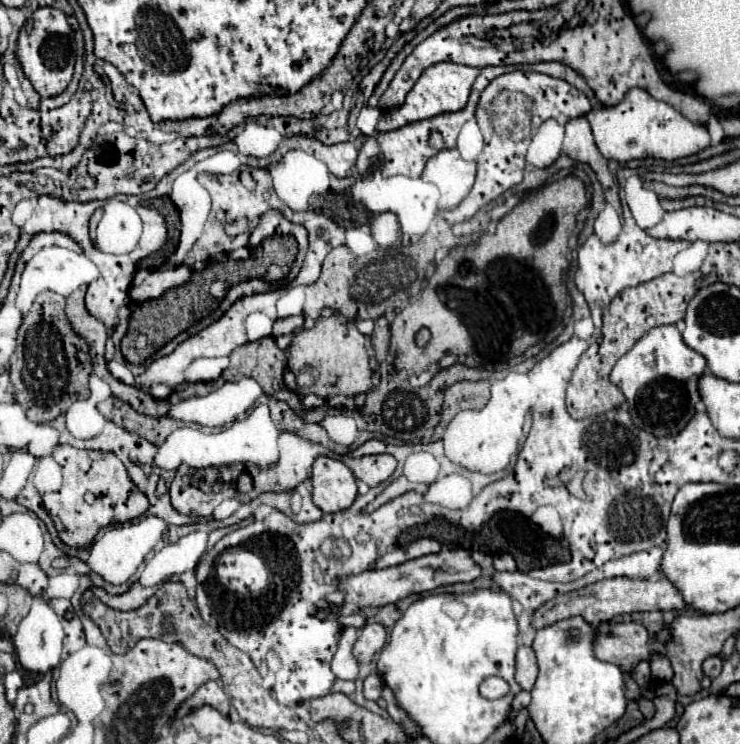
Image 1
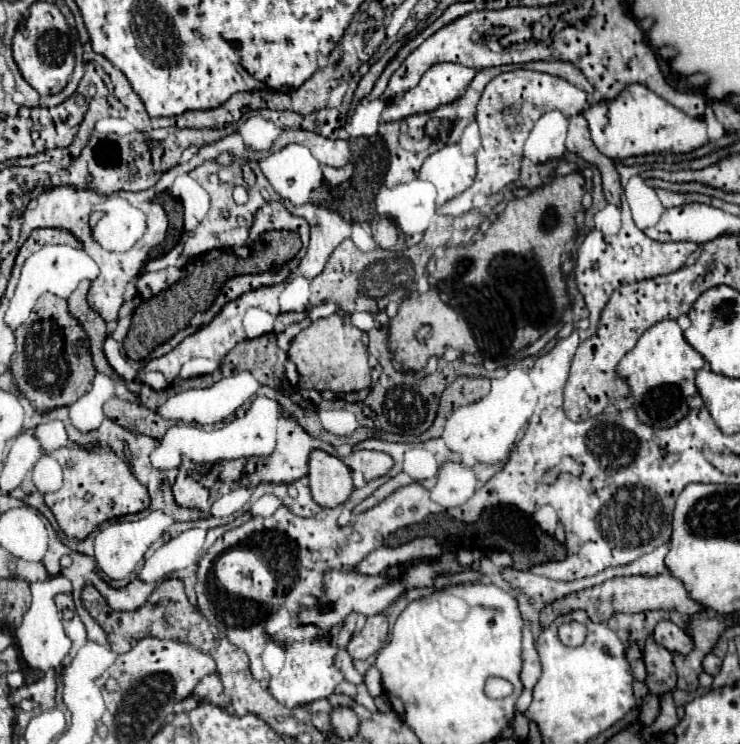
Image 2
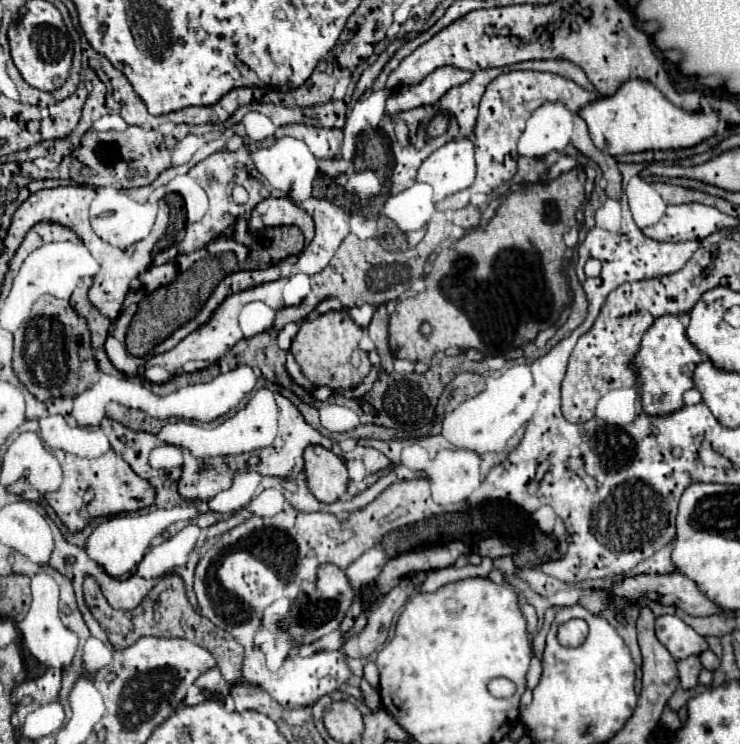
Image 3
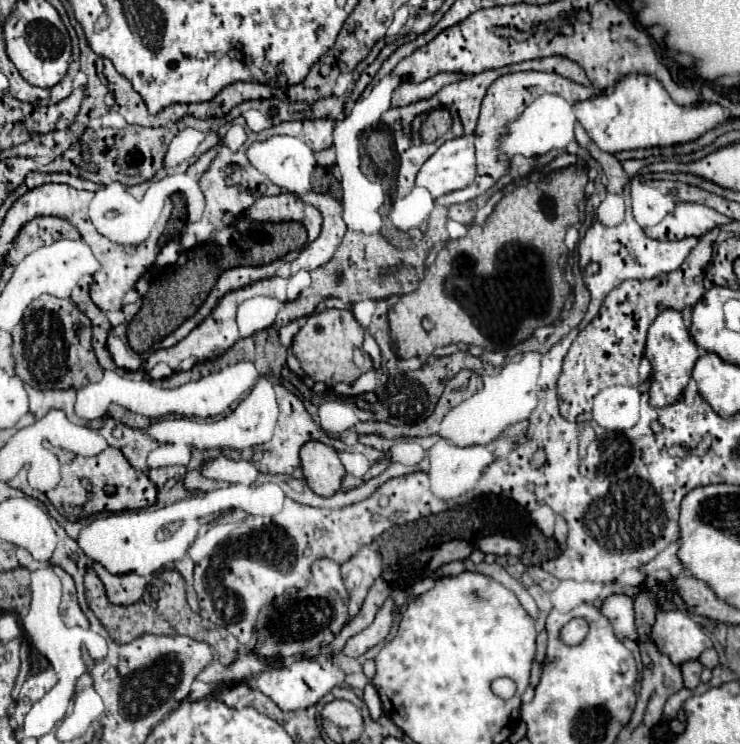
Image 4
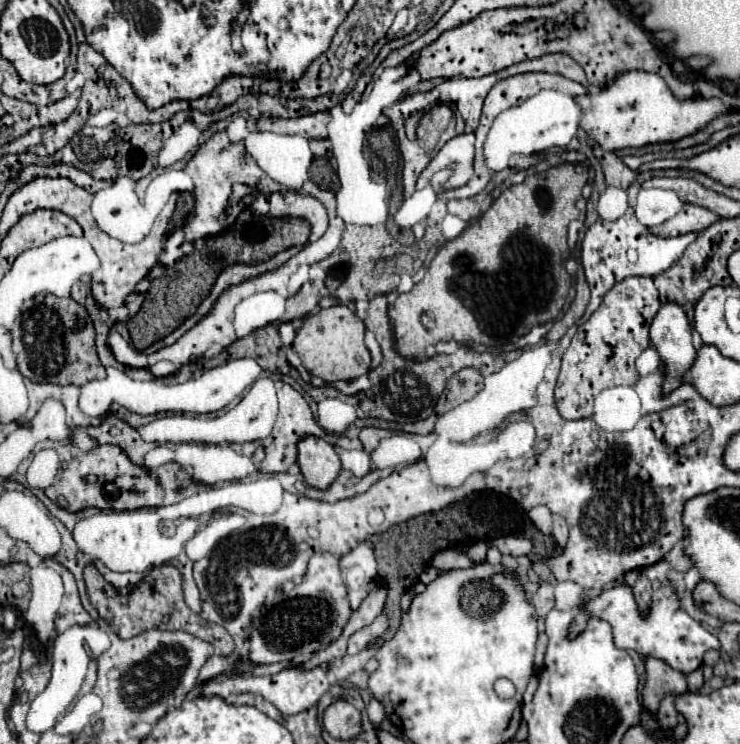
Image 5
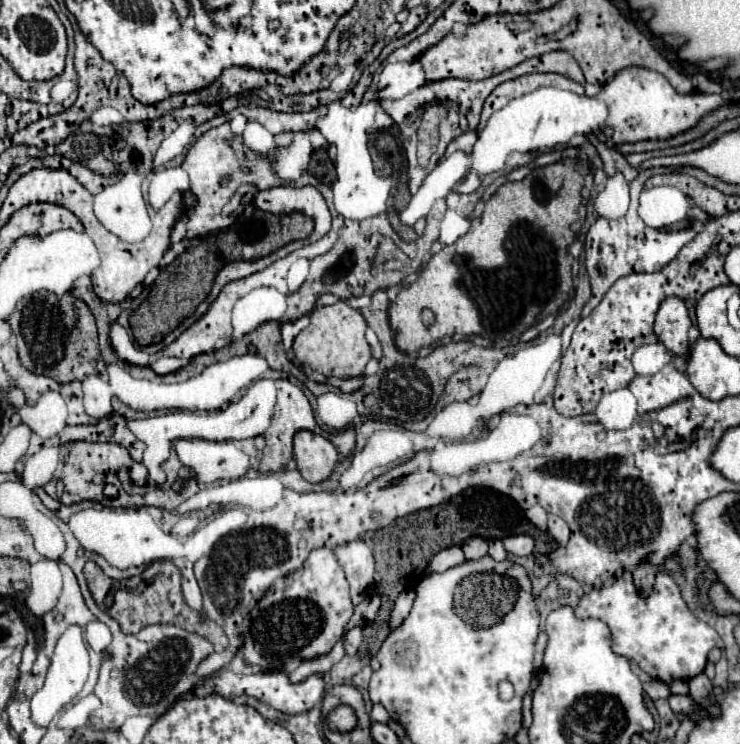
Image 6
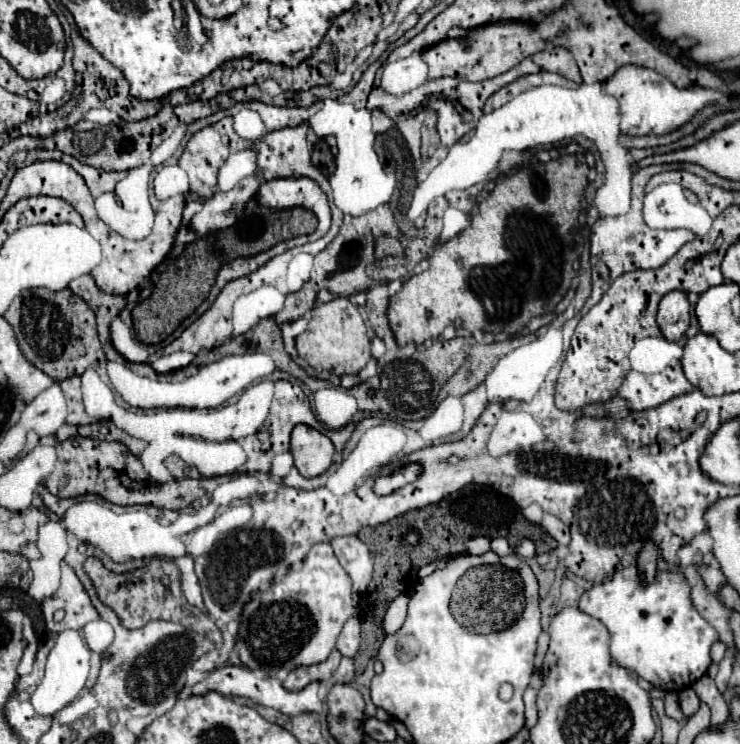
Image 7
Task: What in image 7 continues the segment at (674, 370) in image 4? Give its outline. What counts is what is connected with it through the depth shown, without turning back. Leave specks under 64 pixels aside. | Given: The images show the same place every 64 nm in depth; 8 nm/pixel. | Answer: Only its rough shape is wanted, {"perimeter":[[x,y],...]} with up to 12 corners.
{"perimeter":[[684,292],[660,300],[656,322],[668,342],[684,338],[690,304]]}

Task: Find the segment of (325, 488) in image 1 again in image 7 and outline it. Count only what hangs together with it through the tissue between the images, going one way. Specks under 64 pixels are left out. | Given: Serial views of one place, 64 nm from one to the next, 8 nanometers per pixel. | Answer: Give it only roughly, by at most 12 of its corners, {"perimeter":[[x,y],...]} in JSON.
{"perimeter":[[304,424],[292,430],[290,452],[304,478],[332,466],[328,436]]}

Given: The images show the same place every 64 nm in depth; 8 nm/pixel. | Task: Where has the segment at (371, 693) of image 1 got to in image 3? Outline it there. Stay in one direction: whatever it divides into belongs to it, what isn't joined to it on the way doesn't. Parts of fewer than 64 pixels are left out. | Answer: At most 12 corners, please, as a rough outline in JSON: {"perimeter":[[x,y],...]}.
{"perimeter":[[366,662],[364,678],[378,690],[378,668],[374,662]]}

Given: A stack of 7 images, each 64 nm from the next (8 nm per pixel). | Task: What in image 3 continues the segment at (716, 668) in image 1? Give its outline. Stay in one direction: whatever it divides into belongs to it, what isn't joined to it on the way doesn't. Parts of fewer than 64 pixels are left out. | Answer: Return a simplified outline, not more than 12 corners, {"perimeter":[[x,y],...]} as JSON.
{"perimeter":[[712,650],[700,654],[700,662],[706,670],[714,672],[720,660]]}

